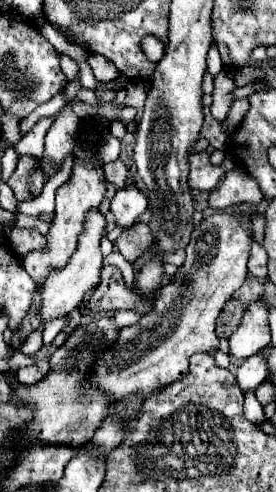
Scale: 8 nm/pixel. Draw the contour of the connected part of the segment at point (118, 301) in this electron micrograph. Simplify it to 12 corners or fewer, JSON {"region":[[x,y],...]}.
{"region":[[104,266],[88,312],[128,308],[146,314],[152,300],[126,288],[116,266]]}

